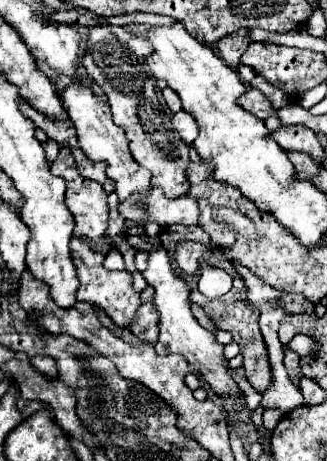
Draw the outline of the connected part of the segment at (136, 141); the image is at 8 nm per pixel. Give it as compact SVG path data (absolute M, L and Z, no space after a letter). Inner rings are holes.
M98 27L90 29L88 49L82 59L82 65L106 93L114 123L124 129L134 161L152 173L152 187L160 187L166 195L188 193L188 145L180 141L178 133L172 129L170 115L166 115L166 111L162 109L154 89L154 81L146 73L142 61L128 49L126 43L118 41L108 29Z

